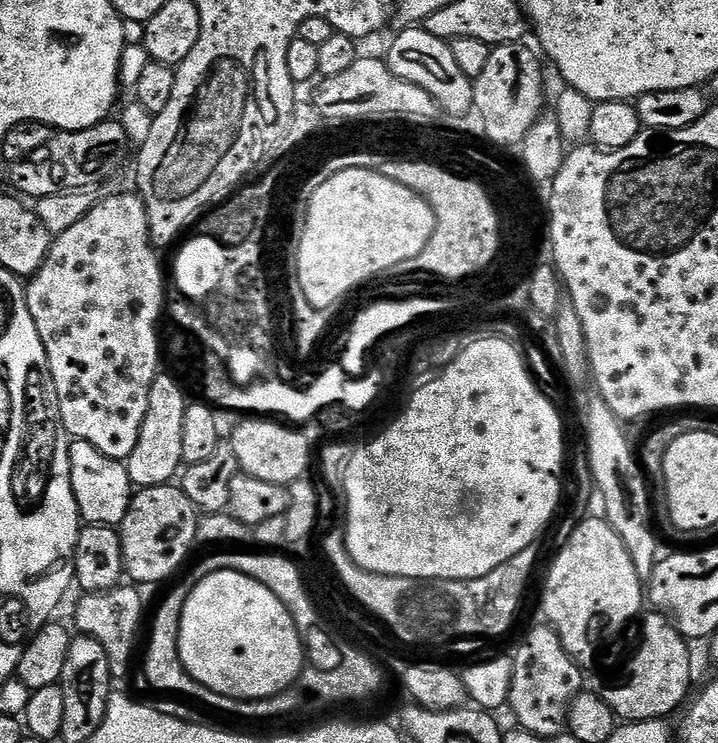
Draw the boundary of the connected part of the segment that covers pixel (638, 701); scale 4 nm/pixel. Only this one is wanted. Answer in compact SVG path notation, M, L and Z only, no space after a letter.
M652 615L656 616L643 617L644 637L632 661L612 681L600 680L594 685L606 706L610 706L612 713L624 722L664 720L690 696L688 687L692 684L692 660L688 657L689 641L663 615Z

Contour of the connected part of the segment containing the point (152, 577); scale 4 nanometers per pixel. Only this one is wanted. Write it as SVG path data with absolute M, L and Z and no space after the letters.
M175 483L139 489L118 525L127 579L140 586L160 584L170 579L180 567L183 569L188 551L197 543L197 523L198 510L194 502L190 502L184 489Z

